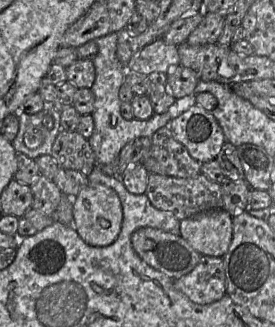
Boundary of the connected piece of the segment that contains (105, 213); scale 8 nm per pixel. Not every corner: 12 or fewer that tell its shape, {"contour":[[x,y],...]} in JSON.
{"contour":[[89,183],[74,197],[73,227],[87,244],[115,242],[123,221],[113,189]]}

